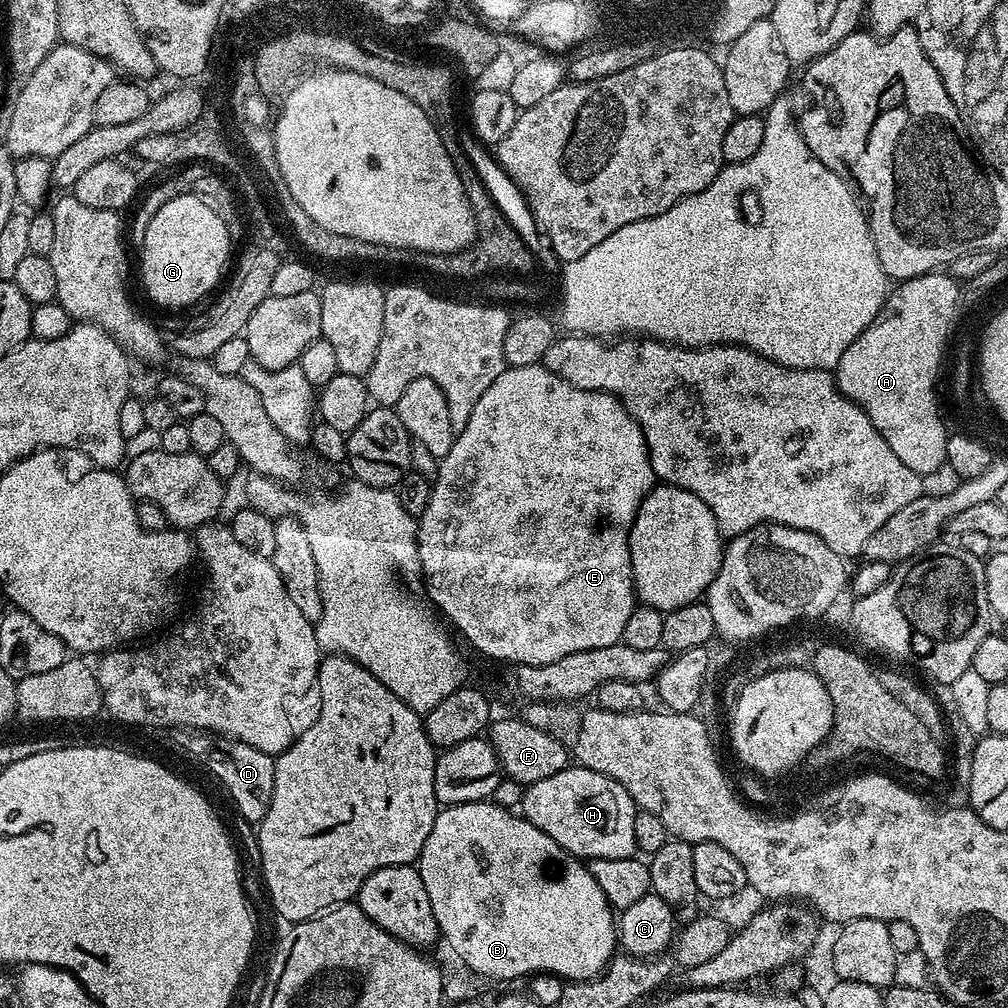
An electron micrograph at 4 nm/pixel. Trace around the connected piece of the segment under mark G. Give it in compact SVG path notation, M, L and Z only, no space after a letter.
M193 195L176 197L167 202L150 220L146 227L143 244L139 245L140 276L144 279L144 288L148 296L156 304L164 308L184 308L195 300L200 300L220 280L224 267L228 264L230 243L227 227L222 218L201 203L201 199Z

